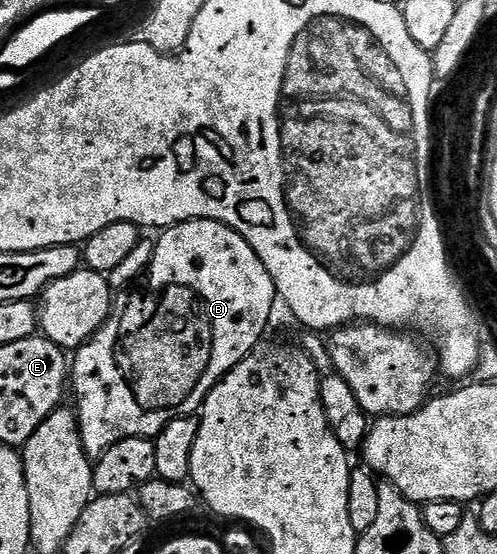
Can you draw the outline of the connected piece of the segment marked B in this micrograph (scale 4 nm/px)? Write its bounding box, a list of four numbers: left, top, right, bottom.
[71,219,278,461]

